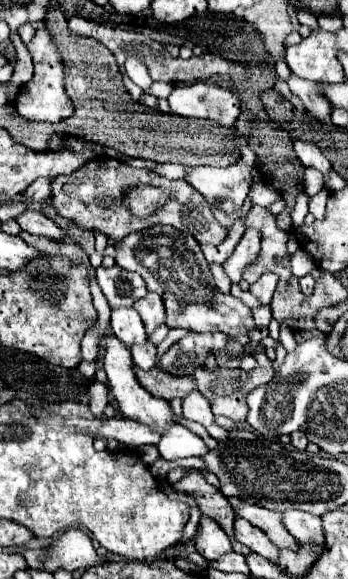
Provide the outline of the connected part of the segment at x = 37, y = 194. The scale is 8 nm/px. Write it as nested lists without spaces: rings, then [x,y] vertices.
[[[37,178],[23,194],[25,200],[45,200],[51,196],[51,180],[43,182],[43,178]]]

